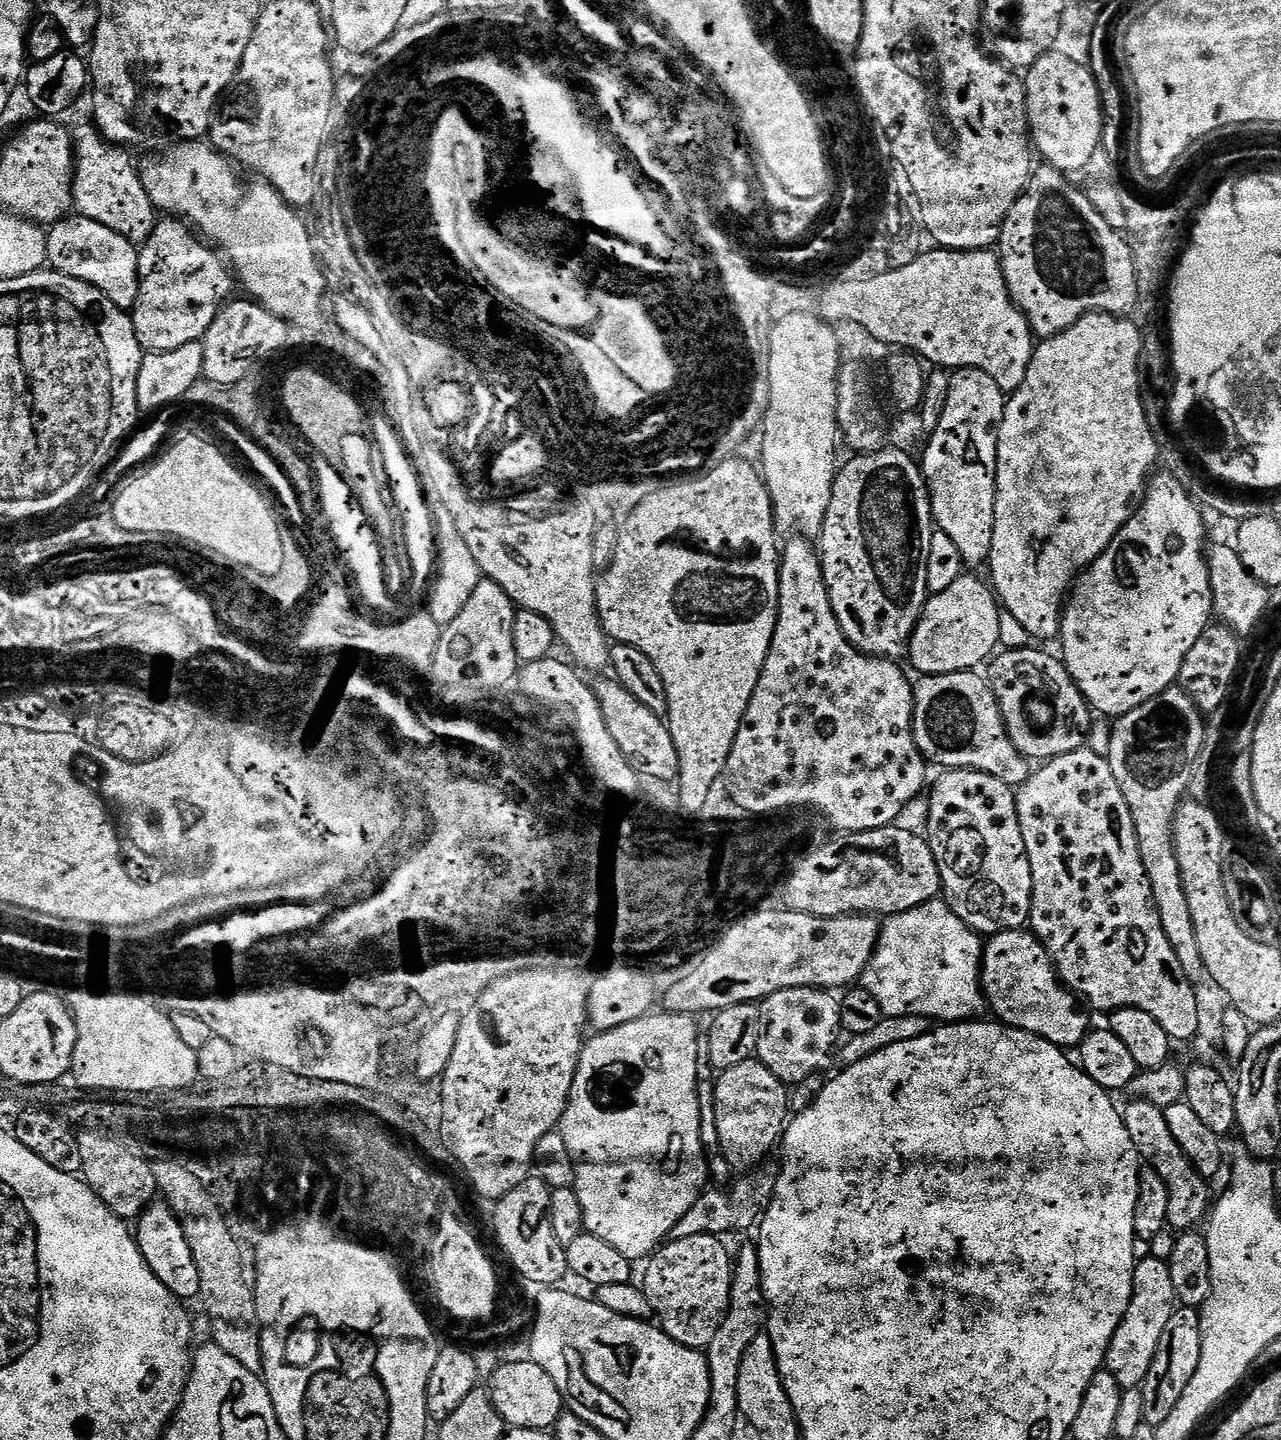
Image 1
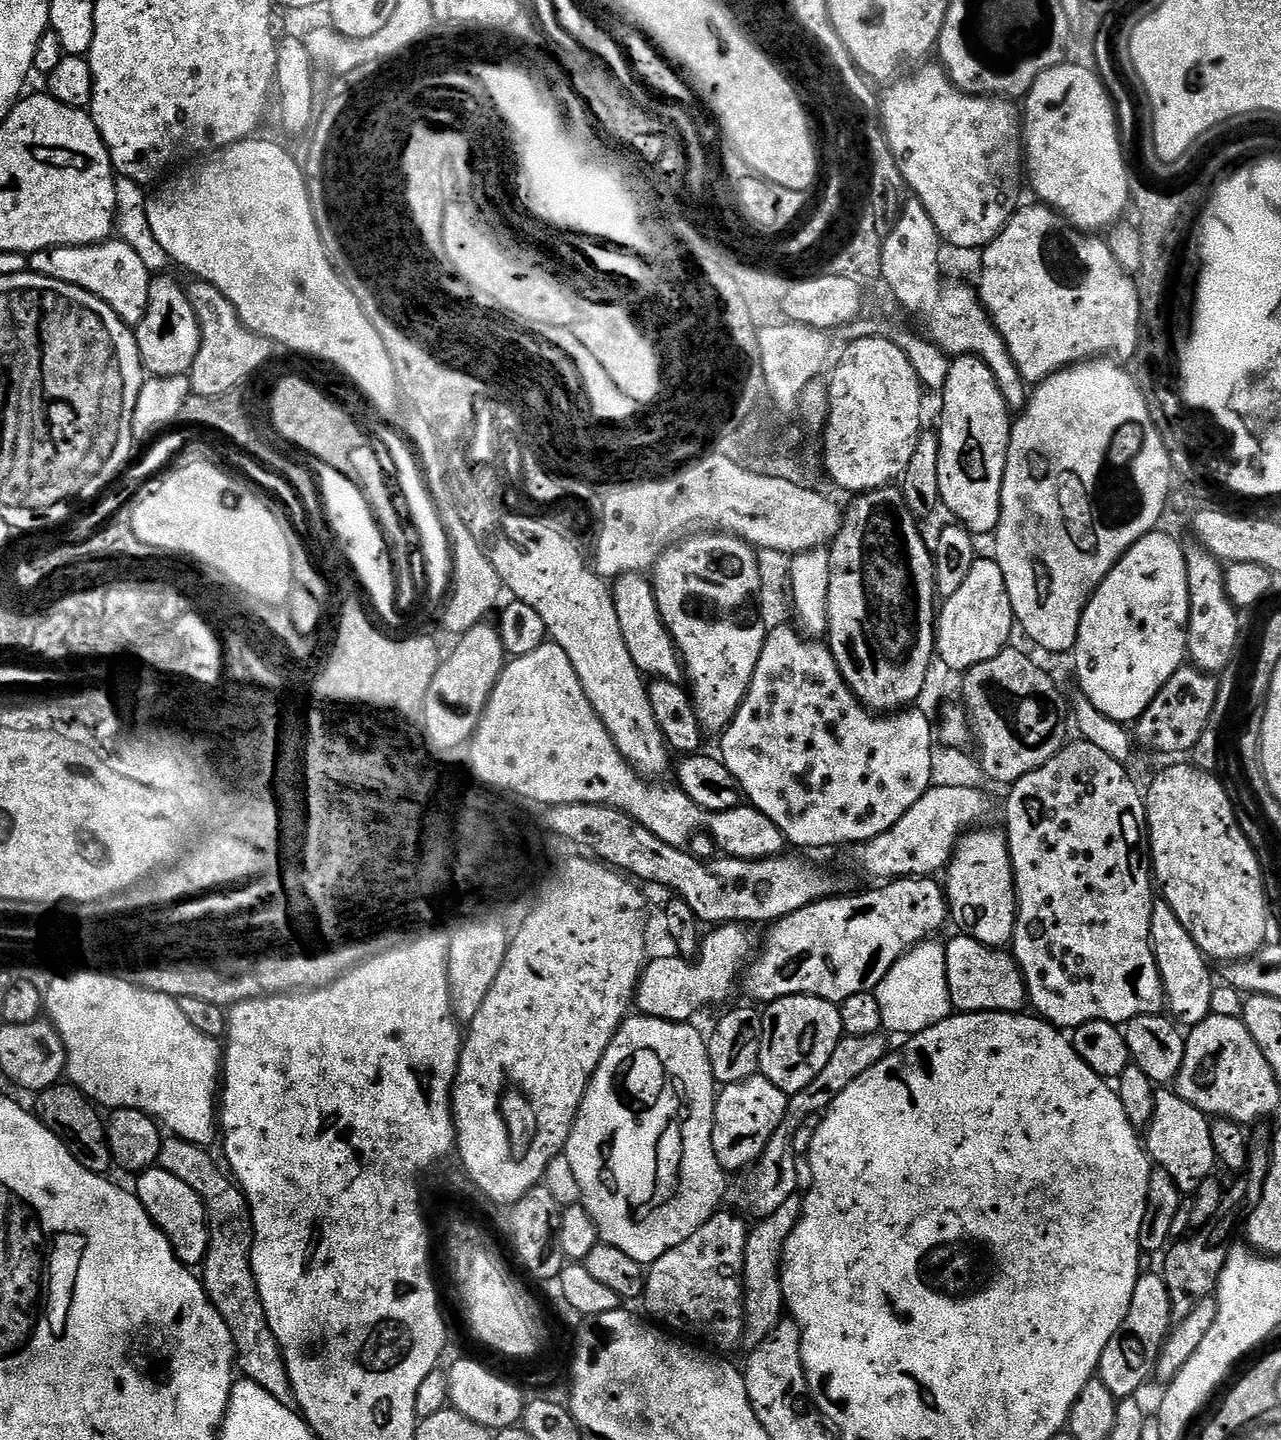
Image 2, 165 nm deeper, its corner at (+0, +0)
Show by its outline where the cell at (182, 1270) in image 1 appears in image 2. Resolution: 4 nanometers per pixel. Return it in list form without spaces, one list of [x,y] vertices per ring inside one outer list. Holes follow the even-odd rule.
[[[159,1166],[145,1168],[135,1180],[136,1197],[152,1221],[160,1227],[162,1234],[166,1234],[177,1258],[189,1266],[203,1265],[208,1253],[208,1212],[202,1198],[198,1198],[198,1194],[190,1190],[182,1178],[174,1178],[174,1174]]]

